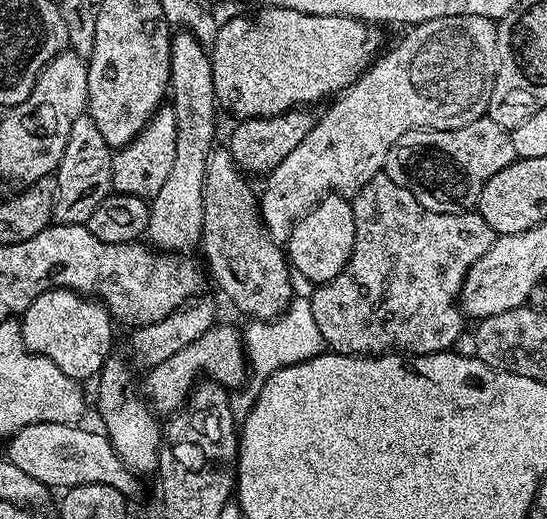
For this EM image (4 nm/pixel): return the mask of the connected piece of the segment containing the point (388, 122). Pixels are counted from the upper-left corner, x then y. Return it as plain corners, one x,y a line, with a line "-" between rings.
442,16
438,20
426,20
420,26
411,27
407,31
408,35
389,54
381,53
373,61
372,65
364,71
364,75
354,85
343,91
331,103
333,106
324,115
321,113
317,117
314,128
310,128
310,132
306,132
306,137
303,138
302,144
298,144
298,148
293,148
287,154
286,160
282,160
282,164
278,164
273,170
268,171
263,179
263,182
265,181
264,191
259,191
258,205
260,208
260,220
263,222
264,229
267,230
270,237
278,244
287,243
289,236
292,235
292,230
296,227
296,221
311,212
327,194
355,196
363,186
370,184
372,177
383,171
384,161
390,152
390,148
406,132
411,130
453,130
485,117
488,113
490,92
494,88
494,76
496,75
496,28
497,23
486,16

